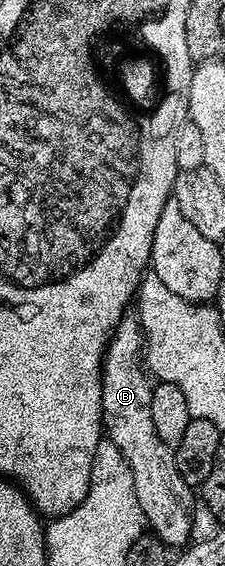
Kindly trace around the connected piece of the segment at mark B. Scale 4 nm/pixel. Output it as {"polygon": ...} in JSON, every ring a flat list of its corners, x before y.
{"polygon":[[126,316,116,326,116,331,112,333,112,339,108,342,108,349,104,352,104,367,100,370,100,379,102,380,102,412,104,420,102,423,103,433,110,439,118,448,118,452,122,452,122,456,126,460,126,464,130,464,130,472,134,476,134,492,138,492,138,504,142,504,142,512,144,513,144,521,150,527,151,533,155,535,164,545,173,548,172,546,185,547,191,539,192,534,192,494,193,487,186,484,186,480,182,480,182,472,178,472,178,464,173,447,162,444,158,432,154,429,154,416,150,416,150,404,152,403,152,387,153,379,150,377,149,371,146,369,146,363,142,357,144,353,144,332,140,328,139,321,135,317]]}

